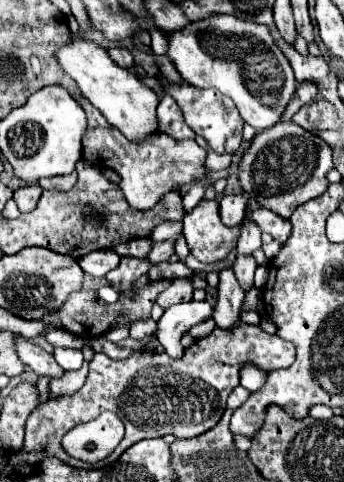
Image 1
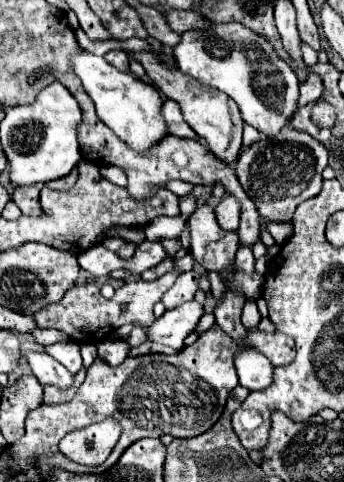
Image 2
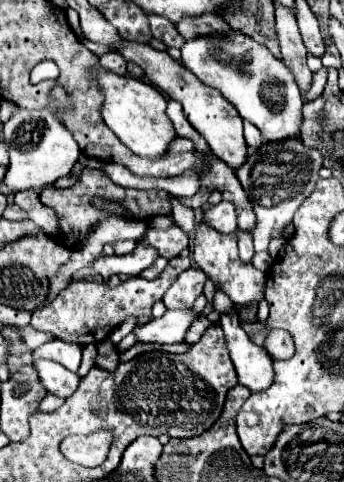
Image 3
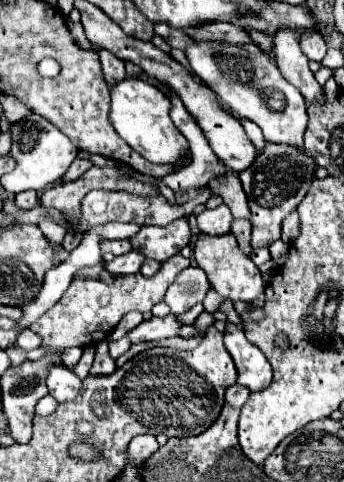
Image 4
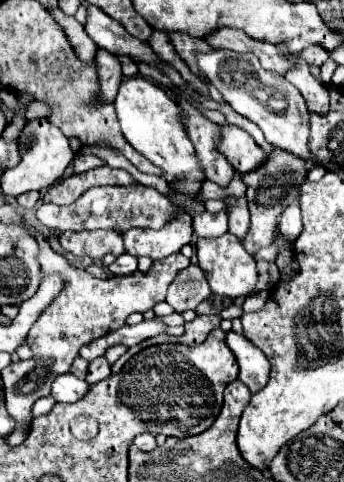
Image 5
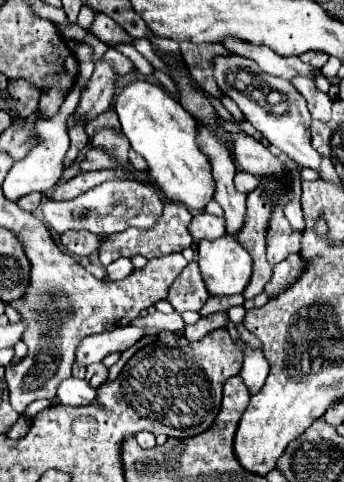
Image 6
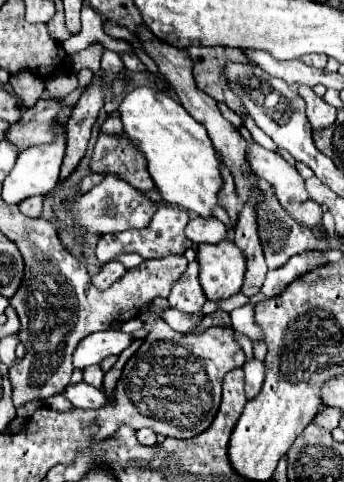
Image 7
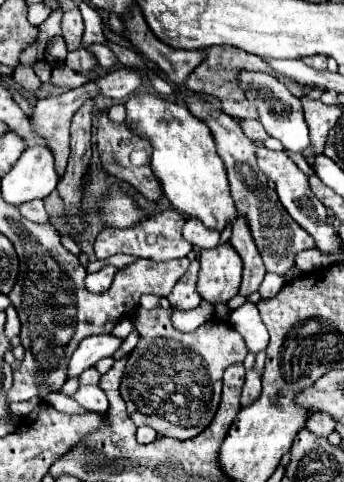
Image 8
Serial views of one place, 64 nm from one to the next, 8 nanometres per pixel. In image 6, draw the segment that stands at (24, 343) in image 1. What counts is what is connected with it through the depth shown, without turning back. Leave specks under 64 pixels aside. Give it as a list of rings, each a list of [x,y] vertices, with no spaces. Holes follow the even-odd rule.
[[[68,378],[60,384],[58,394],[56,394],[62,404],[70,404],[70,406],[88,406],[96,400],[96,390],[88,386],[86,380],[78,380],[78,378]]]

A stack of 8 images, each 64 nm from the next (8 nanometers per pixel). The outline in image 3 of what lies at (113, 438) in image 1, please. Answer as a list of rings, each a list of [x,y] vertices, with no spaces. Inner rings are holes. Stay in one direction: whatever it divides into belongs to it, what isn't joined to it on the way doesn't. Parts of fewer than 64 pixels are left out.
[[[98,430],[88,436],[70,436],[62,442],[62,454],[82,466],[98,466],[106,460],[112,436],[108,430]]]

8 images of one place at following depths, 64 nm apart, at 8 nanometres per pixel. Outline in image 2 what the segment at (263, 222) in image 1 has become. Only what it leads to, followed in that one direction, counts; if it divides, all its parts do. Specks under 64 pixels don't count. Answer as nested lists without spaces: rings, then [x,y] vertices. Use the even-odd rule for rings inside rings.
[[[270,223],[264,226],[264,230],[268,231],[280,246],[285,244],[293,233],[291,223]]]

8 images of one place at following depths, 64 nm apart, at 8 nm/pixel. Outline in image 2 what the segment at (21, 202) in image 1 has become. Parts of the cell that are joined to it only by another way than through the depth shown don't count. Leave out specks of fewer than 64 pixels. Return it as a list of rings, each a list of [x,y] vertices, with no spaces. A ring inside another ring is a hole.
[[[20,186],[14,190],[12,200],[18,204],[22,214],[40,216],[40,186]]]

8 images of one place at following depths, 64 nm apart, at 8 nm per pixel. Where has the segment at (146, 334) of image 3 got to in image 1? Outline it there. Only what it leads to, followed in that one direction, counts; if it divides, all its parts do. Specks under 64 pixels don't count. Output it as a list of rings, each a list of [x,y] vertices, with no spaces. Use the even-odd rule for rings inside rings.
[[[204,300],[204,302],[184,302],[184,304],[176,304],[172,308],[168,308],[162,318],[158,320],[156,326],[156,340],[166,348],[166,354],[172,358],[180,358],[182,352],[178,352],[180,348],[180,340],[182,336],[196,324],[200,324],[202,320],[206,320],[208,316],[212,316],[214,308]]]

